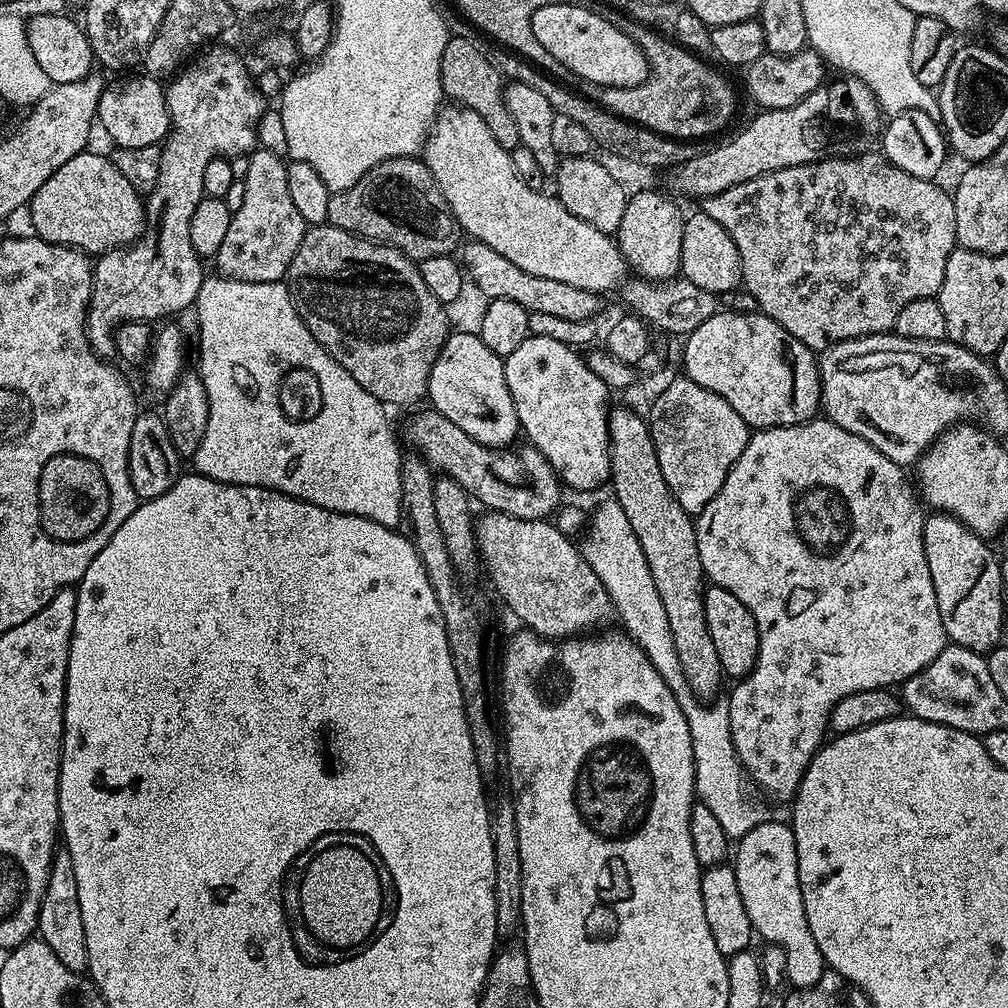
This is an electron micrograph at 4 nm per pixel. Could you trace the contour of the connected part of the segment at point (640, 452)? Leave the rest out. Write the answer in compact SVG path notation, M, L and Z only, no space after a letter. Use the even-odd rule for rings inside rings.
M613 407L608 413L608 447L610 448L610 488L613 488L614 499L620 503L626 514L626 522L630 522L630 530L638 538L642 546L642 554L646 554L646 566L650 566L650 574L654 578L654 586L658 590L658 598L662 598L662 606L666 606L666 619L670 621L670 634L674 637L674 650L678 650L678 662L682 662L682 670L686 674L686 682L694 695L701 698L712 698L720 688L720 680L724 676L722 666L718 662L718 650L714 650L714 638L710 638L710 630L706 626L706 610L704 609L704 589L706 577L702 558L698 558L698 542L696 541L696 525L682 506L678 506L678 498L666 486L666 478L662 478L662 466L658 466L658 454L652 441L652 429L647 419L640 416L632 408Z

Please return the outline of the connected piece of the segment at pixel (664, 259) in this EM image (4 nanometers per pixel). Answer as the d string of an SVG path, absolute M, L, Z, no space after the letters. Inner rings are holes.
M636 192L628 196L628 205L622 214L622 222L614 233L614 239L637 277L661 282L681 275L685 219L686 212L660 192Z

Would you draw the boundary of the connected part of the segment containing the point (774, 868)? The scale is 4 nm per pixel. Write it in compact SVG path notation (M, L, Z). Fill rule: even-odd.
M775 818L754 826L746 835L739 837L734 848L734 867L738 878L738 890L742 894L742 906L750 914L752 931L769 945L780 948L786 958L784 974L787 983L799 990L814 986L826 971L822 950L814 942L806 922L806 910L802 902L802 890L798 882L798 850L794 834L787 823L779 824Z

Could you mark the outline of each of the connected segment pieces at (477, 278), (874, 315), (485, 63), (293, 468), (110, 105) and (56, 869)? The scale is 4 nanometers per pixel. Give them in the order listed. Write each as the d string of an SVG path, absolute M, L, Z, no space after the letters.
M469 239L463 245L462 267L467 279L476 283L478 291L488 300L509 300L518 302L528 313L554 314L558 318L570 318L571 321L590 320L599 317L601 293L590 290L578 290L566 282L554 278L538 278L538 274L526 274L522 266L514 266L510 258L502 258L498 250L490 250L480 240Z
M879 151L863 152L861 156L842 156L834 160L815 160L802 166L786 166L782 170L763 172L758 178L750 178L722 194L703 197L702 211L714 218L730 234L734 246L738 246L740 278L742 286L758 302L760 311L778 326L782 326L798 342L813 350L823 350L843 340L853 340L863 336L888 334L896 327L902 306L914 302L914 298L933 298L939 293L942 278L946 278L946 258L957 248L954 230L954 202L949 189L939 188L936 180L914 178L906 170L898 170Z
M452 36L444 48L440 63L440 81L444 87L444 96L457 105L474 110L490 126L490 134L498 138L498 142L506 149L521 147L518 126L514 126L514 118L510 118L510 110L506 110L504 101L505 81L495 64L487 55L480 53L475 39Z
M219 274L209 275L203 282L196 295L194 305L194 313L196 312L196 320L200 323L200 368L198 367L198 375L202 378L202 382L206 386L206 398L208 399L208 417L202 426L204 432L200 436L200 441L196 444L196 453L193 454L192 460L196 463L195 471L199 475L217 480L220 484L245 484L246 486L258 486L259 488L272 488L276 492L284 492L288 496L293 496L295 500L305 500L307 504L314 506L322 506L331 512L341 512L347 516L361 516L370 522L378 522L378 526L386 526L387 528L399 529L404 518L404 507L402 506L402 451L400 452L400 444L396 441L396 436L392 433L392 424L388 421L385 405L380 403L378 398L374 398L374 394L370 394L362 386L358 386L358 382L354 382L354 378L340 363L338 363L332 355L314 338L314 334L310 334L310 330L306 326L306 322L296 313L296 307L292 301L292 296L288 292L287 283L284 282L242 282L241 280L229 280L226 276Z
M142 72L126 74L116 78L116 81L109 81L99 98L97 108L97 121L103 126L105 132L117 147L142 148L159 145L171 132L171 120L169 108L166 106L165 87L163 83L153 76Z
M57 847L52 856L50 878L46 882L46 894L42 898L42 906L36 923L39 939L54 950L69 970L81 974L88 971L88 955L86 954L86 926L82 926L82 906L78 906L78 882L74 882L74 862L70 862L67 848Z

